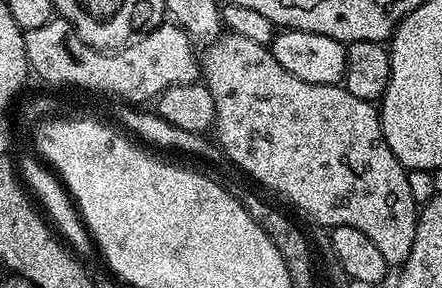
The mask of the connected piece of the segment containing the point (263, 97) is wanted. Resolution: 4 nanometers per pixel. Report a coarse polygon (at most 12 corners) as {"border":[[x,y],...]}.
{"border":[[226,32],[221,155],[401,266],[420,205],[379,109]]}

